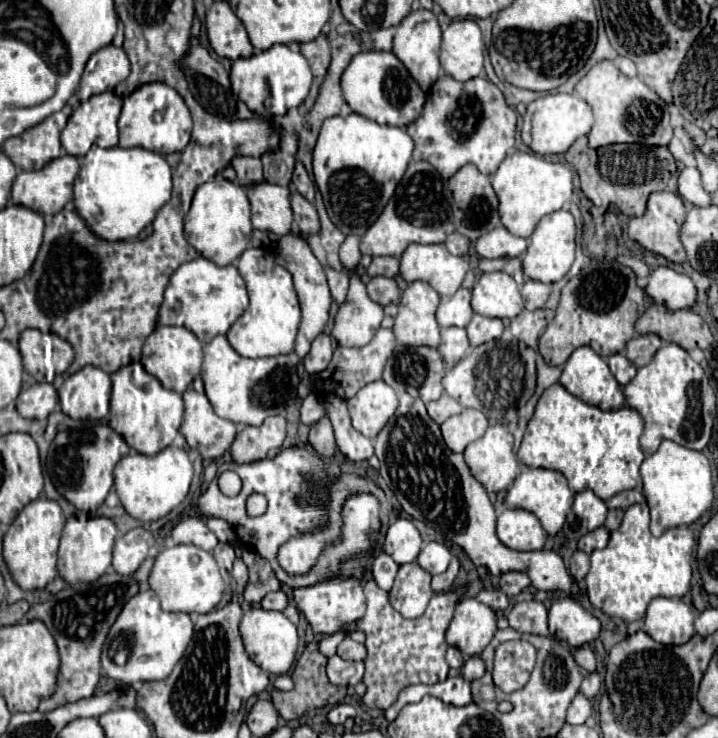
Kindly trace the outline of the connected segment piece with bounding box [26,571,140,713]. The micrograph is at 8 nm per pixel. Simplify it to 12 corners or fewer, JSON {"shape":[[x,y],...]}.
{"shape":[[110,571],[30,607],[62,659],[40,713],[94,695],[100,649],[140,589]]}

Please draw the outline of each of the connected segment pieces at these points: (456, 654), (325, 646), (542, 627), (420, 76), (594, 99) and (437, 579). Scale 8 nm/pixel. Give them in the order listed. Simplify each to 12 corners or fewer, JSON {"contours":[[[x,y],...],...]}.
{"contours":[[[448,647],[446,661],[452,669],[464,665],[464,655],[456,647]],[[344,633],[322,637],[318,651],[326,657],[336,655]],[[540,601],[516,603],[508,615],[520,633],[548,637],[548,609]],[[428,9],[396,27],[396,57],[424,91],[440,75],[442,33]],[[612,61],[576,95],[594,111],[590,147],[668,145],[668,105]],[[458,559],[444,573],[432,577],[434,591],[452,589],[458,575]]]}

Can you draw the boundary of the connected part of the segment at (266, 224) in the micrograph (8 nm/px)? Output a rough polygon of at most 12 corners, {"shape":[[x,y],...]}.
{"shape":[[260,181],[244,189],[252,227],[290,231],[288,187]]}

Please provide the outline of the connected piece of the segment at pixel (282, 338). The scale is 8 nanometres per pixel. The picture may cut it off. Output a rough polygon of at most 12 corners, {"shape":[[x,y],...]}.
{"shape":[[266,249],[238,259],[250,305],[230,327],[242,357],[294,351],[292,275]]}

